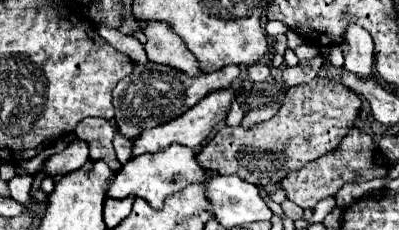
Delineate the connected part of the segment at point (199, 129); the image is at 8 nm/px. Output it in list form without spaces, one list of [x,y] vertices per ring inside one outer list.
[[[236,88],[210,92],[206,98],[202,98],[202,102],[198,102],[194,108],[190,108],[186,114],[182,114],[182,118],[174,118],[174,120],[170,120],[170,122],[166,122],[162,126],[156,126],[154,130],[146,130],[146,134],[142,134],[142,138],[134,138],[132,156],[140,156],[144,152],[160,152],[160,150],[168,148],[174,142],[178,142],[182,146],[188,146],[192,150],[200,150],[202,142],[212,132],[212,128],[218,124],[218,120],[222,122],[228,116],[232,96],[236,96]]]

